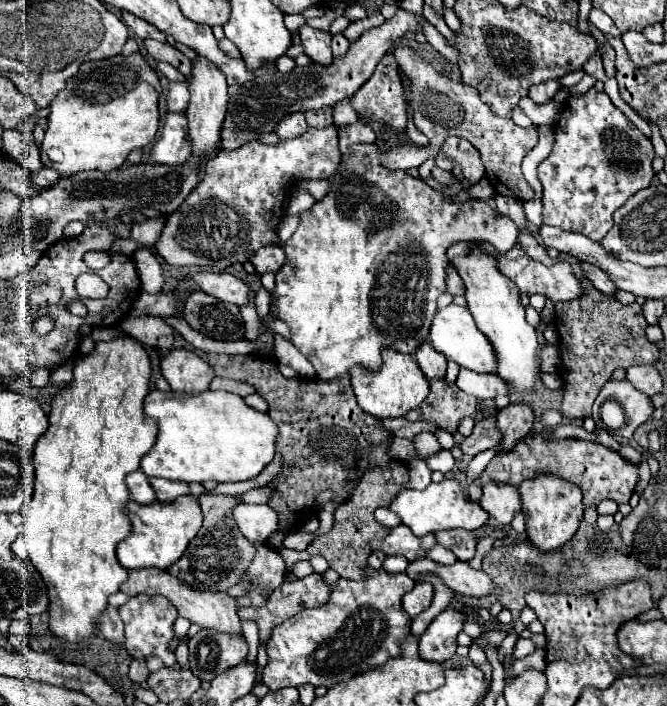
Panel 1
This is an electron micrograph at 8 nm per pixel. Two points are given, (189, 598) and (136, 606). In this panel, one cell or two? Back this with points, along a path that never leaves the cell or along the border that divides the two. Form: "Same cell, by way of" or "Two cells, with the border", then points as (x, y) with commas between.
Two cells, with the border (129, 596), (137, 596), (140, 594), (145, 594), (148, 596), (164, 595), (176, 607), (176, 610), (178, 611), (178, 616)

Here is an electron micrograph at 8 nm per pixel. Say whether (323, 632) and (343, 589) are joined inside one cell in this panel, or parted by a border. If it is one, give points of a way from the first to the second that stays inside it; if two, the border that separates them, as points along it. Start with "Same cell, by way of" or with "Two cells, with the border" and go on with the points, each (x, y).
Same cell, by way of (345, 612)

